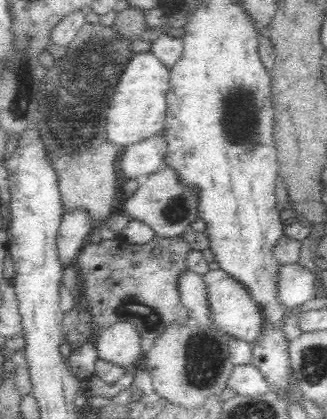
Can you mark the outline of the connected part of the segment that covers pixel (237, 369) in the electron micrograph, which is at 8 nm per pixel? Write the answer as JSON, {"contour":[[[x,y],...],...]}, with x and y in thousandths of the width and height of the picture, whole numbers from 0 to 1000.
{"contour":[[[771,866],[716,874],[694,926],[716,933],[722,943],[771,947],[829,933],[823,905]]]}

